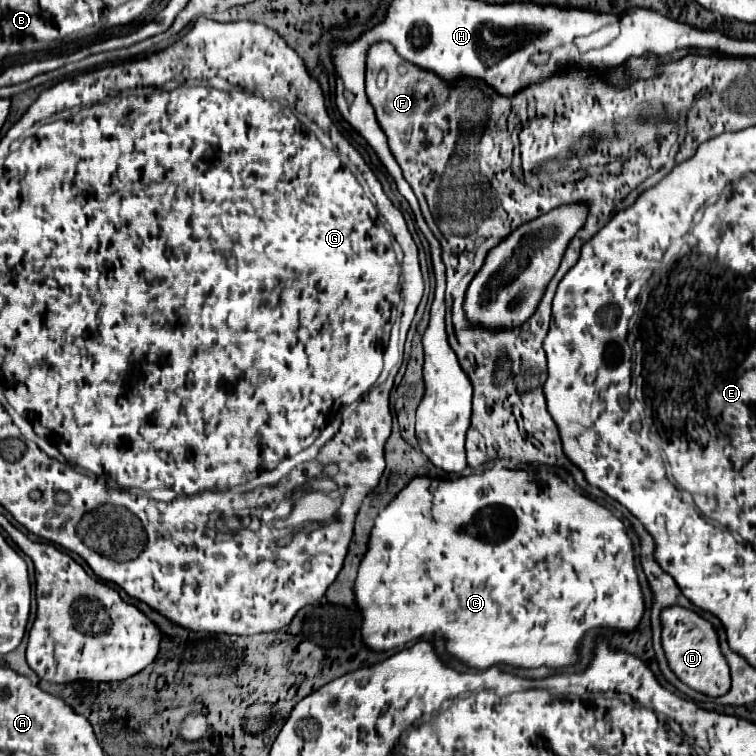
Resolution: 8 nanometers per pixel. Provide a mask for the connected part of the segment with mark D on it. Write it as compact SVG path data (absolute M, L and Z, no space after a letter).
M671 605L661 611L661 641L665 649L665 657L669 661L671 671L691 689L709 695L709 697L721 697L729 693L731 689L731 677L729 677L729 665L719 649L719 639L709 621L699 617L695 611Z

